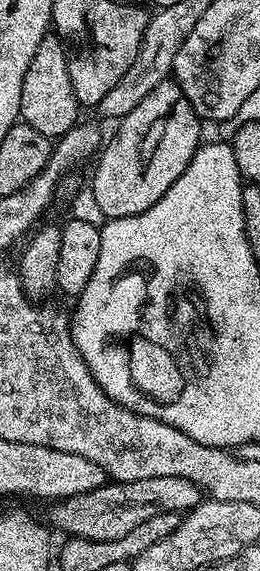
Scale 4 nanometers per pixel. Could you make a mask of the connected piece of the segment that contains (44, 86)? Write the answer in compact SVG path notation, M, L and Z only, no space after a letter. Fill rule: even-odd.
M47 32L44 40L40 40L40 48L36 48L36 56L24 76L18 113L21 121L51 140L61 138L79 121L80 107L68 76L68 46L57 33Z

